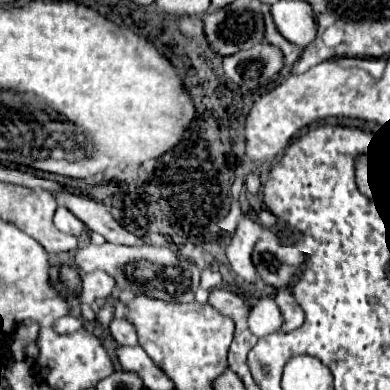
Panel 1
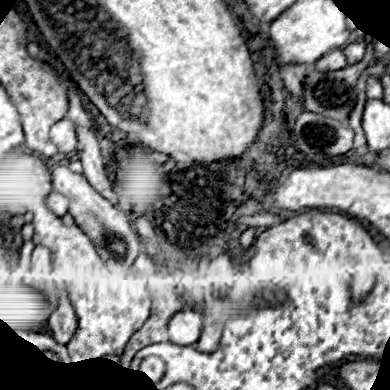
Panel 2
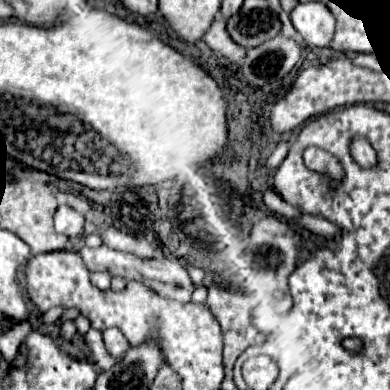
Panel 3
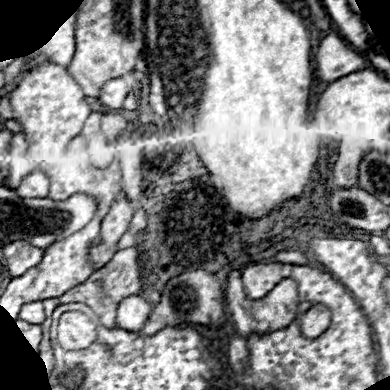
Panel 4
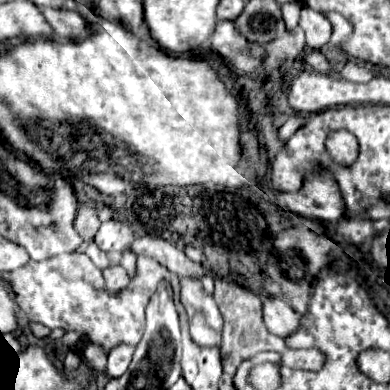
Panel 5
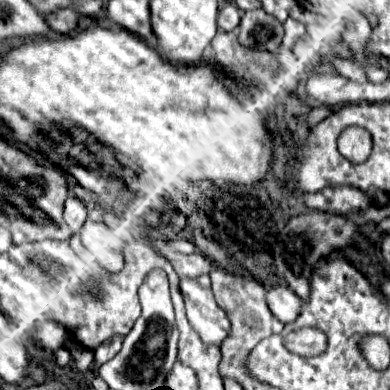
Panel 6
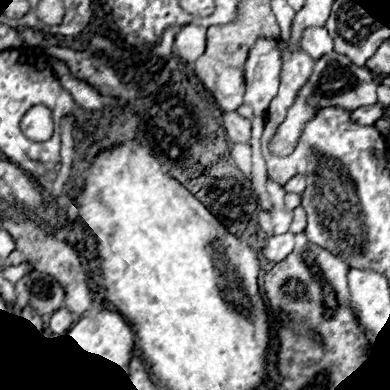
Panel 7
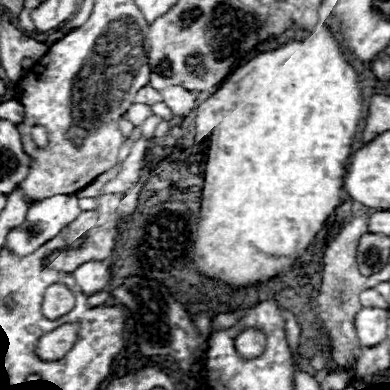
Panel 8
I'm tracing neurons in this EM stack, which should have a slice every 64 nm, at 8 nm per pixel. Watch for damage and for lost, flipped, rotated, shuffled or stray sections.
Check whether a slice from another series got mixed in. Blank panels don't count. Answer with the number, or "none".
none

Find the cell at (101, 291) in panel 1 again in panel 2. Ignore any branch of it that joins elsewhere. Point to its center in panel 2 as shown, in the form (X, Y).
(56, 202)

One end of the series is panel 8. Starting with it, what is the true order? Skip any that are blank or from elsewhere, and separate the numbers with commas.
8, 7, 6, 5, 4, 3, 2, 1

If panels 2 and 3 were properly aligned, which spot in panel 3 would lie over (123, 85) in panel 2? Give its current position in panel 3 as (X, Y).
(81, 147)

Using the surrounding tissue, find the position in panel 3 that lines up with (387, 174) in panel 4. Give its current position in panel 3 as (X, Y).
(258, 17)

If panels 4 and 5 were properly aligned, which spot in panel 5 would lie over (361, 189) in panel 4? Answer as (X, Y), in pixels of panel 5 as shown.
(259, 47)

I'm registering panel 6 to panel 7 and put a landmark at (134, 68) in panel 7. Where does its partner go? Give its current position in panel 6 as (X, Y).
(314, 248)

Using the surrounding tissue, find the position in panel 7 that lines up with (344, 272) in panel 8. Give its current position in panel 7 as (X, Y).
(49, 257)

